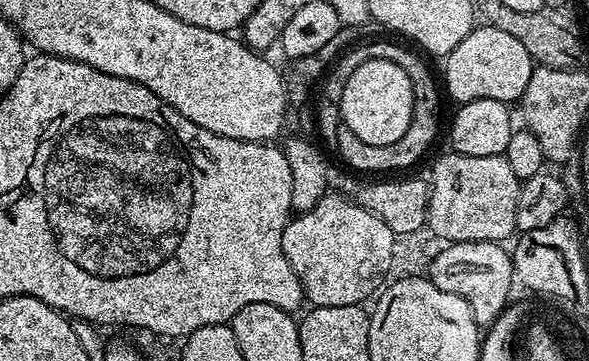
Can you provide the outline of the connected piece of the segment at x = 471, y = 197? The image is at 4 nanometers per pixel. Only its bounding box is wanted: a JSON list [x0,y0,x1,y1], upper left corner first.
[427,151,521,242]

